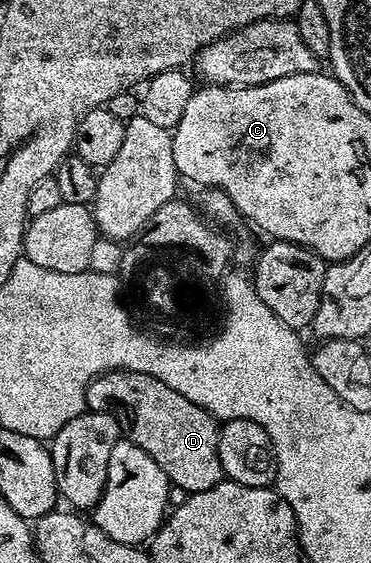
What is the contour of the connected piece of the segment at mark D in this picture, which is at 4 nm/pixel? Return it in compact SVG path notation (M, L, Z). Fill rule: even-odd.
M124 369L100 373L89 383L86 408L93 413L113 415L113 419L117 419L119 424L120 434L137 447L141 447L141 451L145 451L145 455L149 455L149 459L153 459L153 463L157 463L157 467L165 471L168 481L176 490L184 489L182 492L190 495L209 491L209 487L217 487L217 483L224 481L221 459L217 451L220 422L212 417L207 409L197 407L197 403L185 399L185 395L177 395L173 387L165 387L161 379Z

